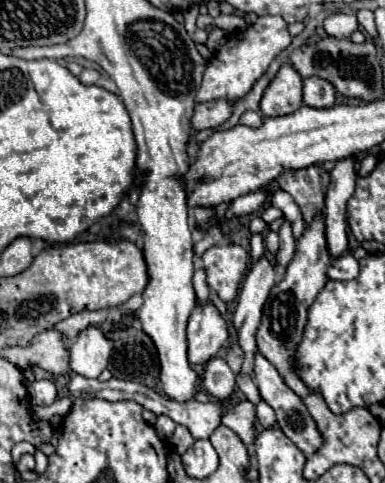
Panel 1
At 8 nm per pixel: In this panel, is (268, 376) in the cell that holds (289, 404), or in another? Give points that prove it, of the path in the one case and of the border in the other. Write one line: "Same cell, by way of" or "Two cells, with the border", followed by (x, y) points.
Same cell, by way of (279, 389)

